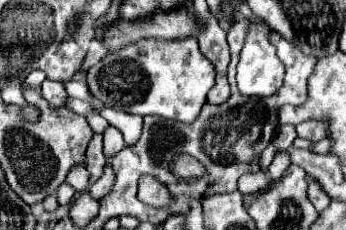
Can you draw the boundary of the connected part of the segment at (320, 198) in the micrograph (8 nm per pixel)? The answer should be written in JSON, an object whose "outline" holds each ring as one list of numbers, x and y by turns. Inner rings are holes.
{"outline":[[308,177,308,199,316,207,316,211,324,211,330,203,330,197,314,181,310,181,310,177]]}

